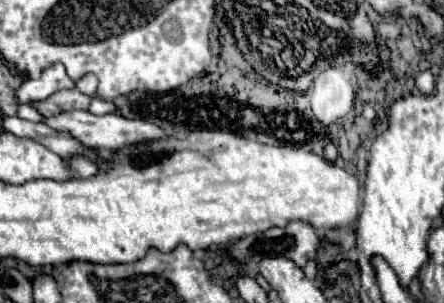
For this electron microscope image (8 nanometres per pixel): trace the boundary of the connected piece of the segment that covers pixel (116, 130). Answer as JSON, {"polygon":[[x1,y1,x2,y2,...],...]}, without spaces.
{"polygon":[[21,105,17,115,27,121,45,121,47,125,51,125,57,131,69,131,75,139,79,139,87,147,97,147,101,151,115,151,115,149,123,149,123,145,137,145,139,141,157,141,159,137,165,137,165,131,159,129,159,125,153,125,147,119,127,119,117,113,97,117,89,111,69,111,69,113,61,113,57,117,45,119,31,105]]}

